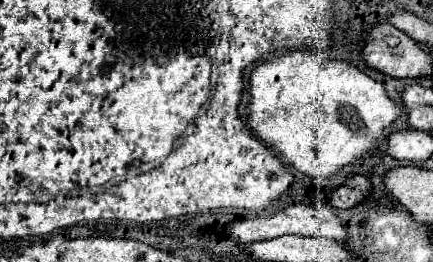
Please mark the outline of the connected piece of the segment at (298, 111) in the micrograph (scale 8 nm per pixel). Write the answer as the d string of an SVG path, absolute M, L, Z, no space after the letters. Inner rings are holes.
M288 49L252 71L246 111L250 129L260 141L288 159L286 163L314 177L332 177L342 165L368 157L374 151L374 139L398 117L400 107L388 97L384 83L374 81L354 65L340 59L328 59L314 49Z

